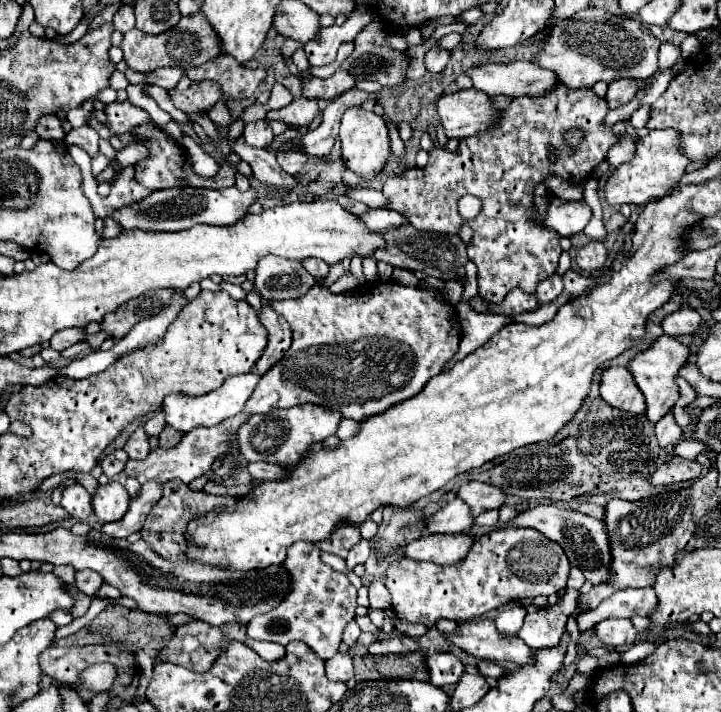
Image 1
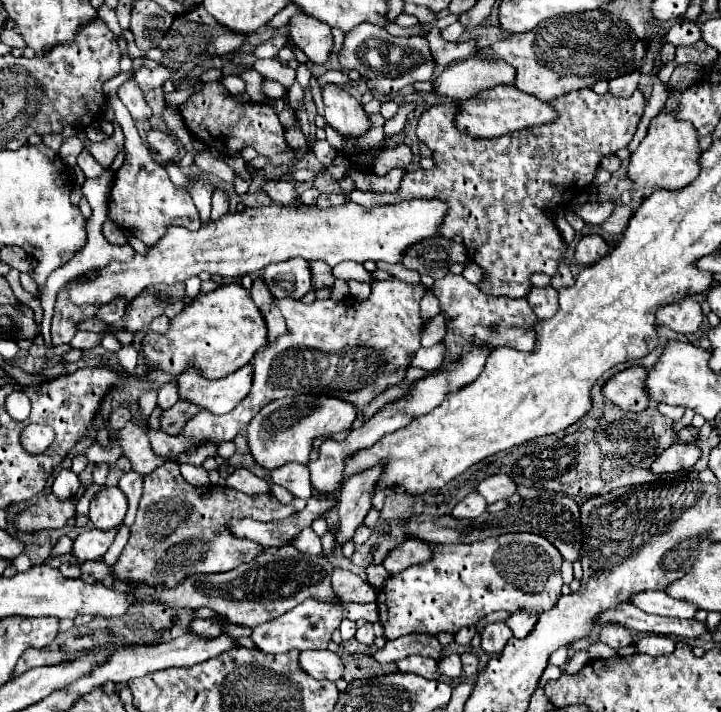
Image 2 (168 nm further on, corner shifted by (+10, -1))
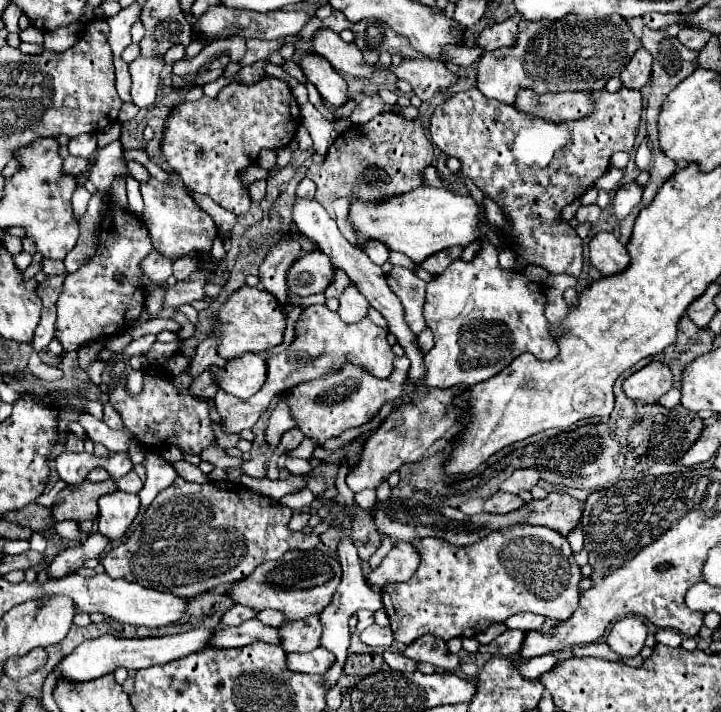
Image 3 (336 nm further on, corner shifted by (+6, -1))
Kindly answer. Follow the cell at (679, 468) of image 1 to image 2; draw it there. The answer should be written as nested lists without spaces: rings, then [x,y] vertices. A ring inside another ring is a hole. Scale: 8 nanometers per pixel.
[[[675,443],[659,455],[653,463],[653,473],[673,473],[681,469],[691,469],[701,457],[701,449],[695,443]]]

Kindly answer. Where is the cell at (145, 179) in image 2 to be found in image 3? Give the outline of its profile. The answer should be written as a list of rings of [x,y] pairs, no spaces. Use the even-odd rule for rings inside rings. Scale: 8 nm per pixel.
[[[171,173],[169,183],[161,183],[153,177],[141,183],[141,197],[145,201],[143,211],[143,223],[149,231],[149,237],[153,241],[153,247],[163,253],[169,259],[177,259],[193,249],[209,251],[213,237],[217,235],[217,227],[213,225],[213,219],[191,199],[187,193],[187,187],[181,179],[181,175]]]

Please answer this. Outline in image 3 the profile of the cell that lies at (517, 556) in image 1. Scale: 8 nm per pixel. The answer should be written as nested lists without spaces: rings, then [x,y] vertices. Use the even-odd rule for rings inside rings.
[[[517,525],[509,527],[507,531],[491,533],[467,547],[455,547],[433,537],[413,541],[413,545],[421,555],[421,563],[415,575],[409,581],[389,583],[383,587],[383,605],[391,621],[393,639],[405,645],[427,633],[437,635],[445,641],[453,637],[477,637],[489,625],[503,623],[507,617],[525,611],[543,615],[551,621],[565,621],[577,609],[577,583],[581,581],[581,571],[573,559],[567,539],[555,535],[549,527]]]

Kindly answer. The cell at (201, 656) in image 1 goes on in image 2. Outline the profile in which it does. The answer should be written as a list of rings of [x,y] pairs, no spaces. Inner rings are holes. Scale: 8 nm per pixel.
[[[215,617],[215,619],[195,619],[191,623],[191,631],[203,637],[217,637],[223,633],[223,619],[225,617]]]

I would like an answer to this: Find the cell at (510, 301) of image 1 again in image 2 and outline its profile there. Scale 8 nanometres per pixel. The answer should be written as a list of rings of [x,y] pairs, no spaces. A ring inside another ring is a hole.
[[[453,273],[445,275],[443,279],[437,279],[431,291],[441,303],[441,315],[445,317],[445,325],[447,325],[447,333],[441,341],[441,345],[445,347],[445,359],[443,359],[441,367],[427,373],[425,377],[421,377],[411,387],[407,397],[401,397],[399,401],[387,403],[381,411],[377,411],[363,425],[353,427],[351,433],[343,441],[325,439],[319,447],[319,459],[315,463],[307,465],[309,471],[311,471],[313,487],[317,487],[323,495],[333,495],[335,497],[335,505],[325,513],[325,519],[327,519],[327,525],[329,525],[331,531],[337,529],[337,499],[339,499],[339,491],[341,491],[345,461],[349,457],[353,457],[361,449],[367,449],[367,447],[375,445],[381,437],[409,425],[413,419],[429,413],[437,405],[441,405],[441,401],[447,395],[451,395],[451,393],[459,391],[461,387],[473,383],[481,375],[481,371],[485,367],[485,361],[487,361],[489,353],[495,347],[507,345],[507,347],[513,347],[513,349],[519,349],[519,351],[531,351],[533,345],[535,345],[533,325],[539,319],[533,313],[533,309],[529,307],[527,297],[509,299],[509,297],[485,295],[485,293],[477,291],[477,285],[469,283],[463,275],[453,275]]]

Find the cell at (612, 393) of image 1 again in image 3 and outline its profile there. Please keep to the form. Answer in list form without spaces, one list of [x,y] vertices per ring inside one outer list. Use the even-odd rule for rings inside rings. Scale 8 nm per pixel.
[[[651,361],[631,377],[623,381],[623,393],[631,401],[657,403],[657,399],[673,387],[673,375],[669,367],[659,361]]]

